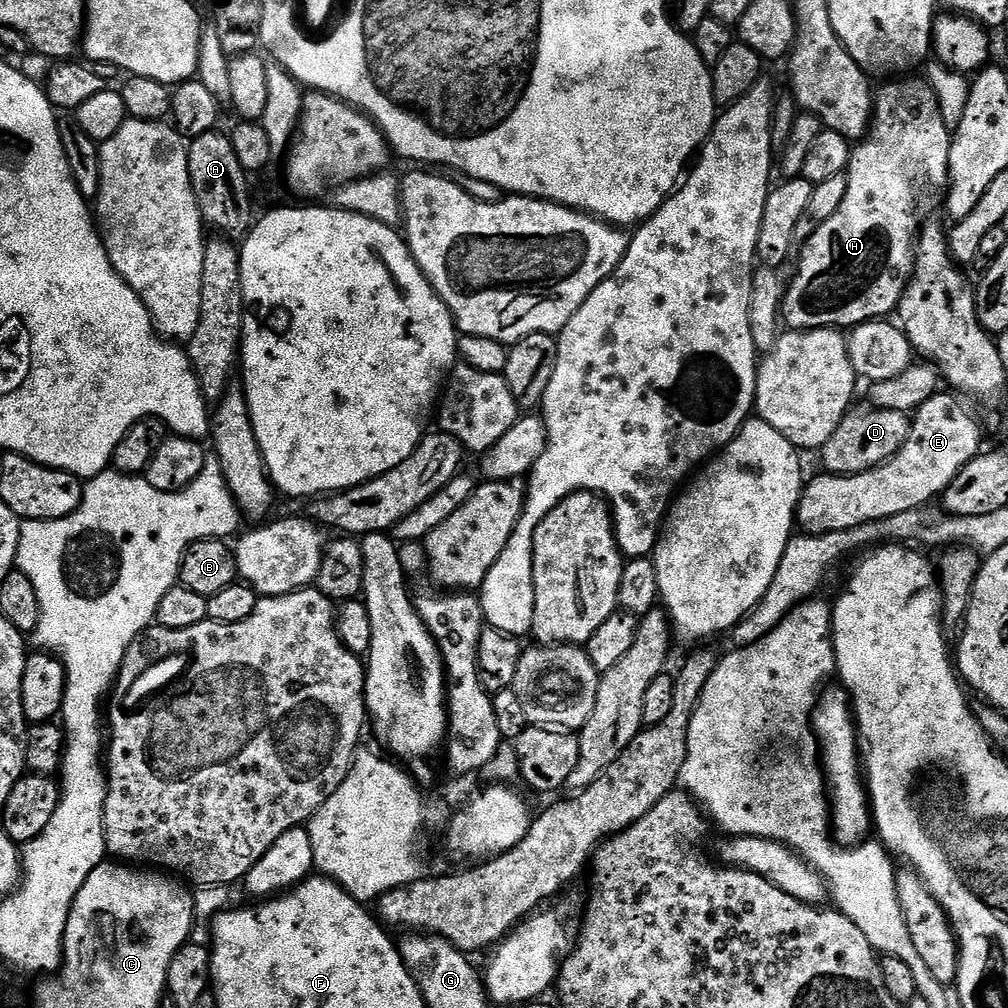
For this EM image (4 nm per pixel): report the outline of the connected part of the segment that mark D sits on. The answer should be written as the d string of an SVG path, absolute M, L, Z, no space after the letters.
M871 406L853 407L842 418L838 430L830 434L830 442L826 442L823 448L819 449L818 456L824 459L823 471L837 476L853 476L885 464L900 449L902 442L906 442L911 425L907 412L882 410Z

